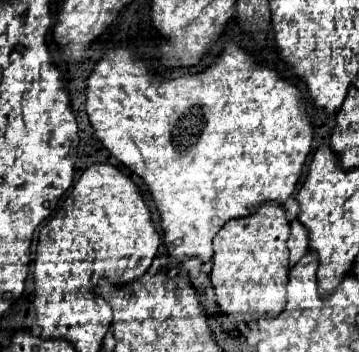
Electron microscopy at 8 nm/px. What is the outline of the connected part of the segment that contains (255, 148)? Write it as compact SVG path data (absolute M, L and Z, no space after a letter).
M228 43L226 49L222 51L222 55L216 57L214 65L208 67L206 71L202 71L198 75L182 75L182 77L152 75L148 71L146 61L138 59L130 45L120 45L114 49L108 49L106 55L96 63L94 71L88 77L86 97L88 97L86 99L86 113L90 117L90 125L96 133L96 137L100 139L100 143L124 167L128 167L132 173L142 177L144 185L148 187L148 191L158 207L158 213L160 213L160 227L164 233L162 243L166 247L166 255L170 257L172 265L184 263L192 257L198 257L202 263L208 263L212 259L212 239L224 227L224 223L228 223L230 219L240 219L240 217L248 217L248 215L256 213L256 207L264 205L264 201L276 201L278 205L284 205L286 199L296 189L296 183L298 183L300 173L302 173L302 165L306 161L306 155L308 155L310 143L312 143L312 121L310 121L310 115L306 111L306 101L302 99L300 89L296 85L292 85L290 81L282 79L270 65L254 61L254 57L250 53L246 53L244 49L240 49L236 43Z

